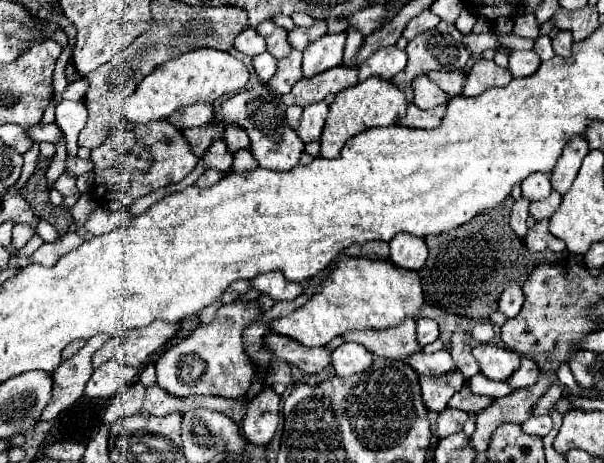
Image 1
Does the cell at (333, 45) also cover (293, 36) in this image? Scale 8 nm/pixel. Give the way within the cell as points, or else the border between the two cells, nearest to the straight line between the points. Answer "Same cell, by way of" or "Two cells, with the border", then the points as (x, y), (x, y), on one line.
Two cells, with the border (302, 51), (305, 51), (305, 48), (311, 42), (315, 42), (315, 40), (319, 40), (319, 38), (328, 34)

